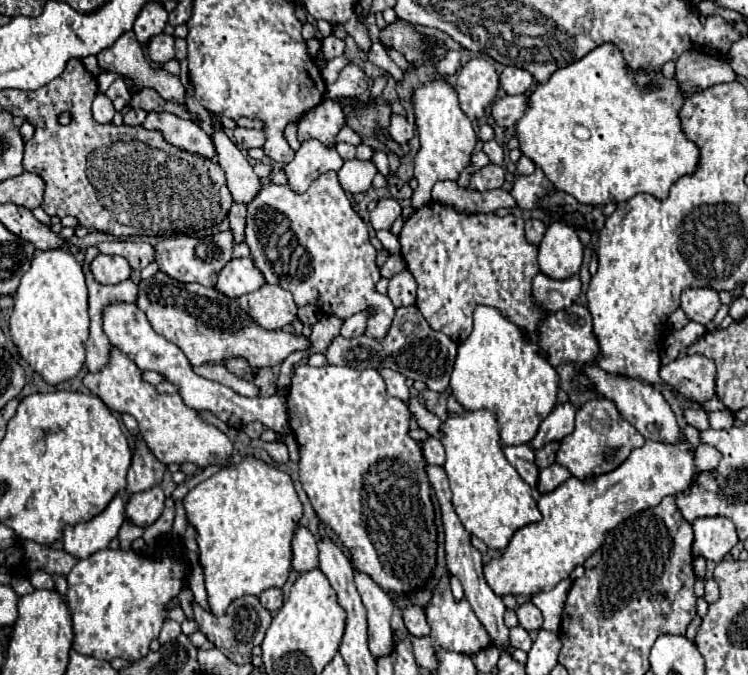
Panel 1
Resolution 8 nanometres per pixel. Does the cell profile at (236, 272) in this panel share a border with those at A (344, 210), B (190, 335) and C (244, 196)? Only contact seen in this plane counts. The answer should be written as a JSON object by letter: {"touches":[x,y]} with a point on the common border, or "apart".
{"A":{"touches":[257,270]},"B":{"touches":[223,293]},"C":"apart"}

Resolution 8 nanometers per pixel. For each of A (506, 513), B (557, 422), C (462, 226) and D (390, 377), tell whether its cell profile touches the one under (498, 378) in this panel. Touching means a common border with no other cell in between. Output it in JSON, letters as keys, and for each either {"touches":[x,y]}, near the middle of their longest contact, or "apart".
{"A":{"touches":[496,420]},"B":{"touches":[540,423]},"C":{"touches":[498,311]},"D":"apart"}

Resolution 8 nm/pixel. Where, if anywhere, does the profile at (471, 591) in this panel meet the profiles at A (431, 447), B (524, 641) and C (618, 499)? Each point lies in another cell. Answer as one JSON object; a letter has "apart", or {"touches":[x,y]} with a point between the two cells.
{"A":{"touches":[433,463]},"B":{"touches":[508,637]},"C":{"touches":[488,583]}}

